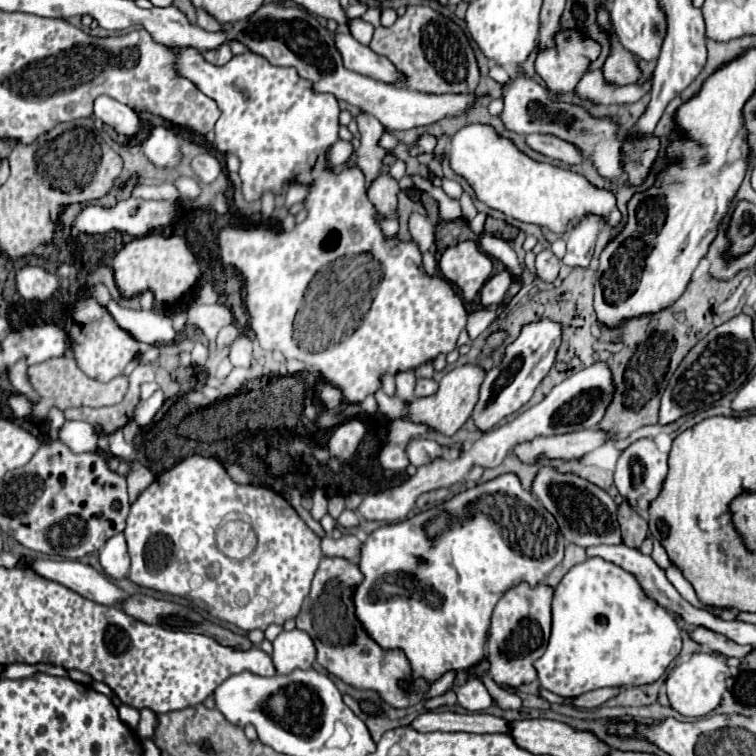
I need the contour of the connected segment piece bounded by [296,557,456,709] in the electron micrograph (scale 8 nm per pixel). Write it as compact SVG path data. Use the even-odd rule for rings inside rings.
M324 557L320 561L320 567L312 581L312 591L302 603L302 609L296 617L296 627L306 631L318 649L318 663L330 675L342 679L350 687L376 691L382 701L396 709L404 709L416 705L422 699L438 697L450 691L456 681L456 671L446 671L432 683L428 683L426 679L414 679L410 661L406 659L402 649L386 651L366 633L356 617L354 607L354 593L362 579L364 577L358 565L344 557ZM400 683L406 683L406 687L402 687Z

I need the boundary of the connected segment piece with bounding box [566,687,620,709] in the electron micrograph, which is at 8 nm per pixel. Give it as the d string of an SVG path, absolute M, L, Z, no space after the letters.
M604 687L604 689L594 689L594 691L588 691L580 697L574 697L574 699L566 699L566 705L576 705L576 707L586 707L586 709L594 709L594 707L600 707L602 703L606 703L608 699L616 697L620 693L620 687Z

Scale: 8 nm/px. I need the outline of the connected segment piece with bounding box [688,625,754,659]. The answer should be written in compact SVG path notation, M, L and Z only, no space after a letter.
M702 625L692 627L692 629L688 631L688 635L690 635L696 643L708 647L708 649L714 651L714 653L722 653L722 655L726 655L726 657L740 657L740 659L742 659L742 657L746 657L746 655L754 649L754 647L738 645L738 643L730 641L728 637L724 637L724 635L720 635L720 633L714 633L714 631L710 631L710 629L702 627Z

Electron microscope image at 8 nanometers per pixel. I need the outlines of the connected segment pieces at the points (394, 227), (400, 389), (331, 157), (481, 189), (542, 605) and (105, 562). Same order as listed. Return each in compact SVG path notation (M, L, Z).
M378 217L378 225L384 233L386 239L394 239L398 237L398 223L394 223L394 219L386 219L386 217Z
M400 371L396 377L396 393L400 399L412 399L414 397L414 371Z
M338 141L336 145L330 147L330 151L328 151L328 161L330 161L332 167L342 165L342 163L346 163L346 161L350 159L352 153L354 153L354 147L352 147L350 141Z
M472 123L456 131L450 137L448 159L450 169L470 183L482 203L524 223L546 225L550 231L560 235L572 223L582 219L586 211L600 215L610 225L620 221L620 213L610 191L590 185L578 173L530 159L490 125Z
M520 583L512 587L498 601L492 615L490 637L486 643L486 655L490 659L490 675L494 677L496 683L508 687L520 687L536 679L534 661L546 651L546 643L550 637L552 593L554 591L542 583L534 589L526 583Z
M122 533L110 537L100 549L100 565L112 579L122 579L128 575L130 557L126 551L126 539Z

